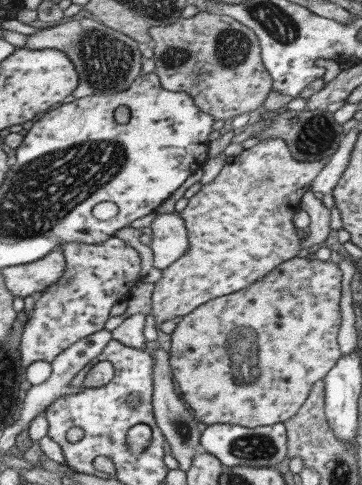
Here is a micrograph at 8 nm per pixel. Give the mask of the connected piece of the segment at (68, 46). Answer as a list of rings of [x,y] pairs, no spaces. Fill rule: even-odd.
[[[95,18],[70,20],[57,26],[39,29],[26,36],[27,41],[21,49],[55,49],[71,61],[78,75],[76,88],[72,91],[73,97],[77,99],[125,91],[141,72],[143,58],[137,48],[137,42],[124,33],[105,27]]]

